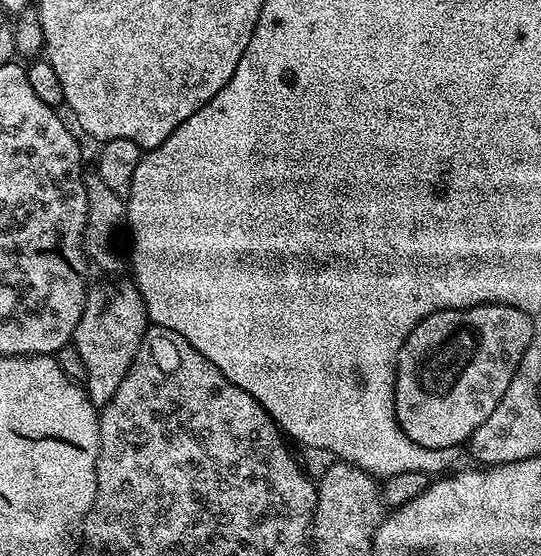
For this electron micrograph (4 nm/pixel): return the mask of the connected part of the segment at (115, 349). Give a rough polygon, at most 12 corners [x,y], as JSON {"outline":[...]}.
{"outline":[[135,280],[87,290],[74,344],[103,407],[150,327]]}

